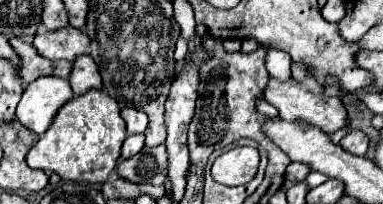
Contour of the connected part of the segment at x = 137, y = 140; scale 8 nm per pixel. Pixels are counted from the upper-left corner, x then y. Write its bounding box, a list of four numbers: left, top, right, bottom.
[121,135,145,159]

